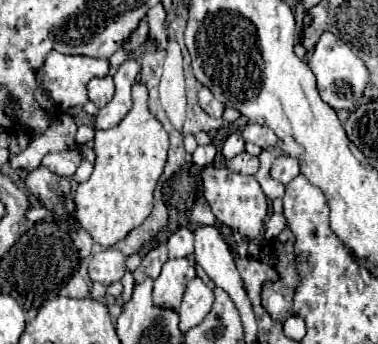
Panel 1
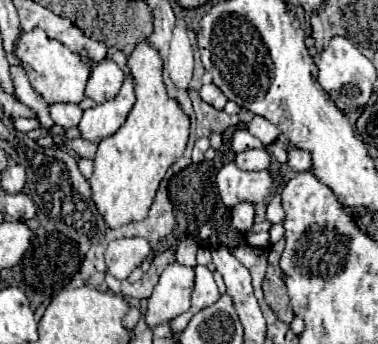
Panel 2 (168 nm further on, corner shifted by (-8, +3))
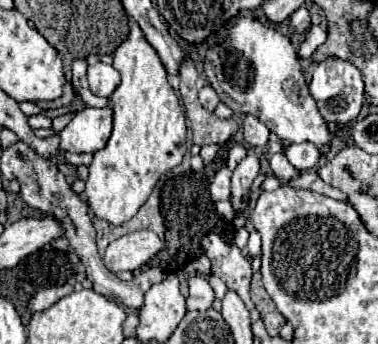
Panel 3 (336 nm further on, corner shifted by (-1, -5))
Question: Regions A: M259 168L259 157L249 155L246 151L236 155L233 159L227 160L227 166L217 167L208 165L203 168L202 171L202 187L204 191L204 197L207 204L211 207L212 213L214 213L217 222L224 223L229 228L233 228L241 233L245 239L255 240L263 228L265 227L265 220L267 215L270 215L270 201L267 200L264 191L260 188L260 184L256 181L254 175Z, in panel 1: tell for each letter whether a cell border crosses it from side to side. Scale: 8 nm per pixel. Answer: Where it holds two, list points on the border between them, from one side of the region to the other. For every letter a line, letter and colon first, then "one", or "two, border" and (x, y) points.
A: two, border (227, 165), (236, 172), (253, 175)

